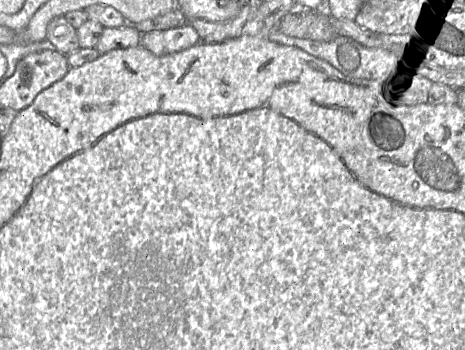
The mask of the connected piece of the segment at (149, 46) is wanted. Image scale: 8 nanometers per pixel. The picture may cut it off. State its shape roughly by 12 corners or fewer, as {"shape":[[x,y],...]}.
{"shape":[[187,22],[142,34],[140,44],[156,56],[200,41]]}

